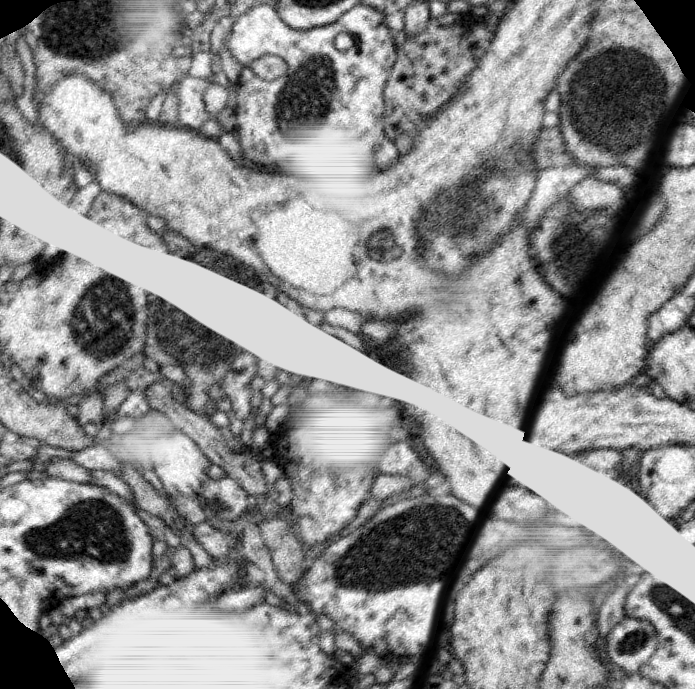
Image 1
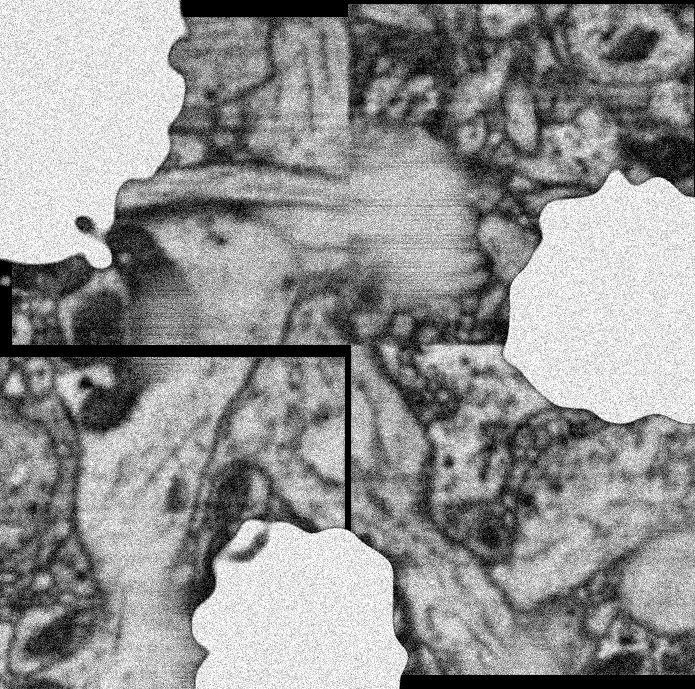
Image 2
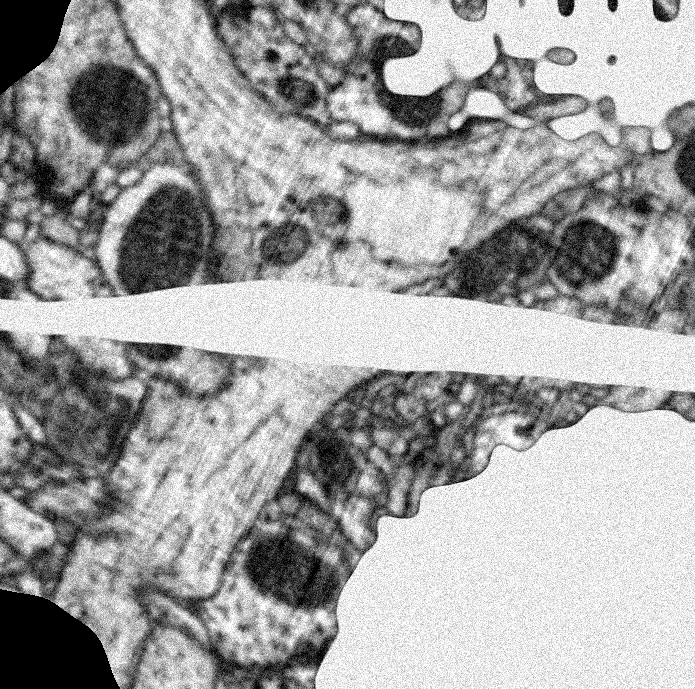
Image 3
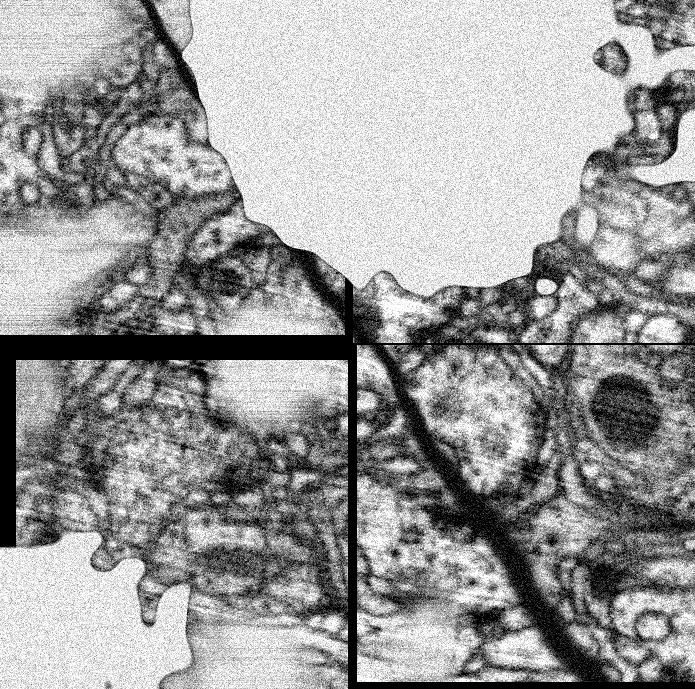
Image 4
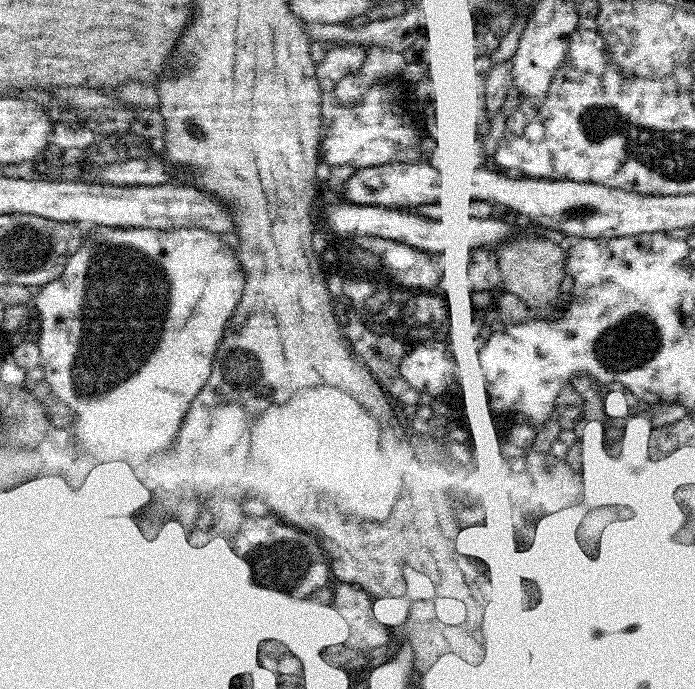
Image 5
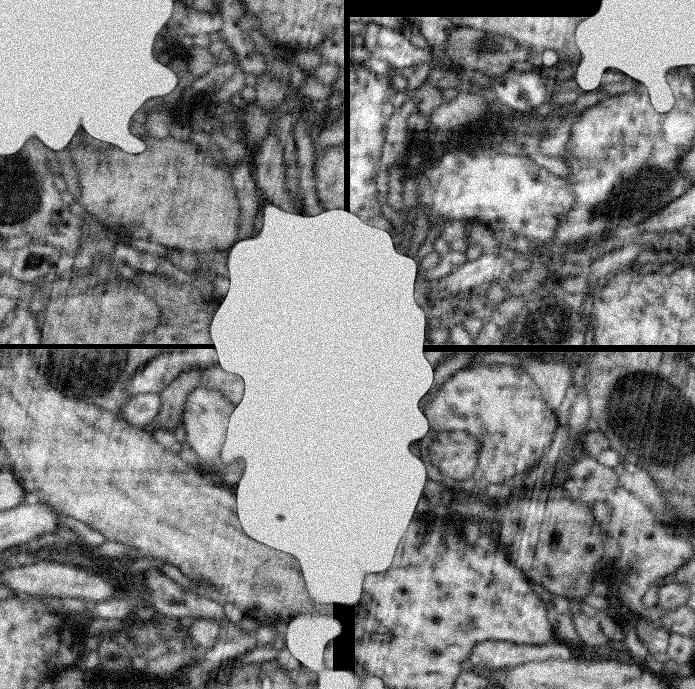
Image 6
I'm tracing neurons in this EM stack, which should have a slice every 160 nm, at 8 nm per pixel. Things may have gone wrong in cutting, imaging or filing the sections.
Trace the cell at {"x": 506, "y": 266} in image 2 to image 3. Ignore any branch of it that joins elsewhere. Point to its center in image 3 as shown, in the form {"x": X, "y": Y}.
{"x": 629, "y": 405}

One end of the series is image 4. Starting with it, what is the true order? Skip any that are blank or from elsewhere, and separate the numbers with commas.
4, 6, 1, 3, 5, 2

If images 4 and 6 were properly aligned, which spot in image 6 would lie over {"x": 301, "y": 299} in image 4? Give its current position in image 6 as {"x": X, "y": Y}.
{"x": 634, "y": 340}

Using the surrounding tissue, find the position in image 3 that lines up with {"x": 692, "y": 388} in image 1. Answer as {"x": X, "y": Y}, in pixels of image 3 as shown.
{"x": 3, "y": 472}

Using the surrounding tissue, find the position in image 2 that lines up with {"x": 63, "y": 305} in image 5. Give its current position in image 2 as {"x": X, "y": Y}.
{"x": 99, "y": 321}

